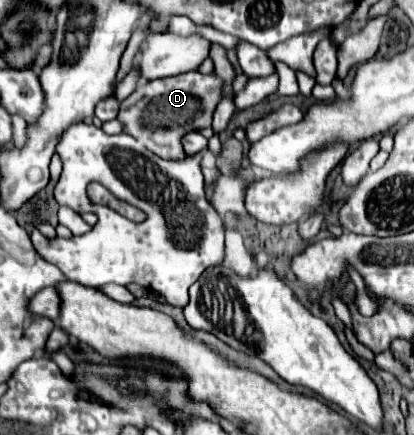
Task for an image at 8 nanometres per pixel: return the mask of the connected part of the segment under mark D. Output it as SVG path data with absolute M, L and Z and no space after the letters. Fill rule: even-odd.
M198 70L184 72L154 82L142 82L136 92L120 104L118 120L124 124L126 134L140 140L148 150L152 150L160 158L180 160L186 156L180 138L186 136L186 132L212 126L212 114L220 98L222 80L218 80L214 74L202 76Z

